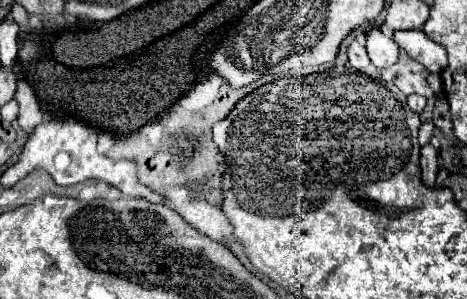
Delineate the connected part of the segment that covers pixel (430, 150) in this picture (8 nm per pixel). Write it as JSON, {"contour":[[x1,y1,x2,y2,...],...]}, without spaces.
{"contour":[[432,144,424,146,420,152,420,170,422,170,422,182,430,188,434,186,436,172,438,172,438,154]]}

